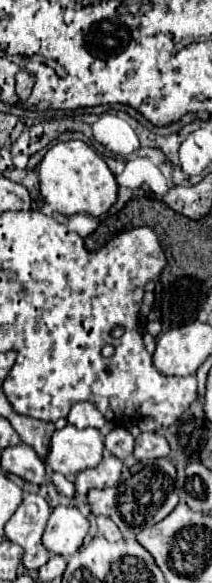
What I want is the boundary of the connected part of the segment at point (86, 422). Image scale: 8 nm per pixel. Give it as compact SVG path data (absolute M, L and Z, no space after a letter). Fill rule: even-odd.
M77 402L69 416L67 416L69 424L73 424L75 428L103 428L105 426L105 418L101 416L101 412L91 404L91 402Z

